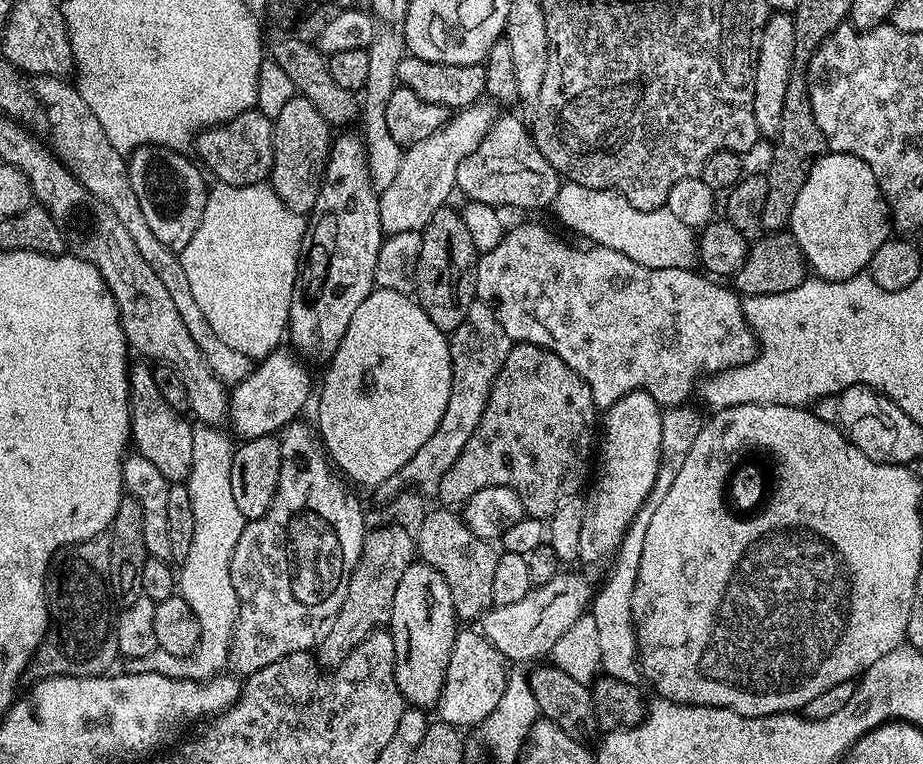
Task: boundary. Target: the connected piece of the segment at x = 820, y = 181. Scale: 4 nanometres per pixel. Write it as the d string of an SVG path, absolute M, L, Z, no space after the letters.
M829 151L812 167L806 186L802 186L798 194L798 202L794 202L790 233L801 248L807 267L819 279L845 280L859 276L867 269L870 258L874 258L874 250L890 238L888 224L890 228L890 209L878 186L878 178L874 178L874 170L854 154Z

